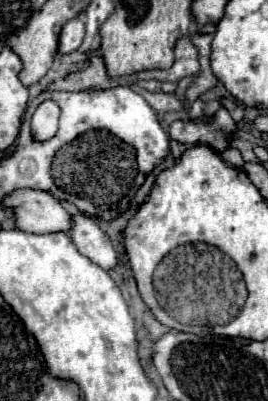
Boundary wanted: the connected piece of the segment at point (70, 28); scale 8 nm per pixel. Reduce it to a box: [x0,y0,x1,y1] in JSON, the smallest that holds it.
[58,17,86,55]

